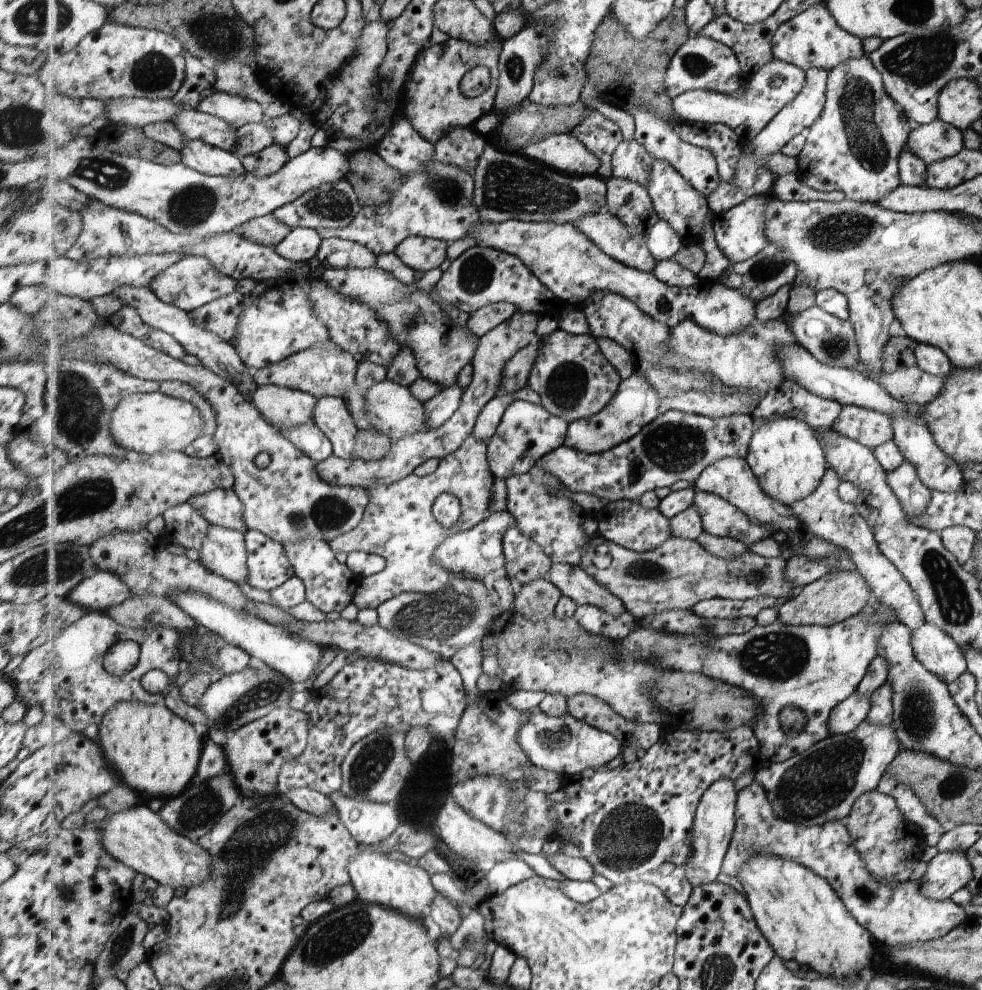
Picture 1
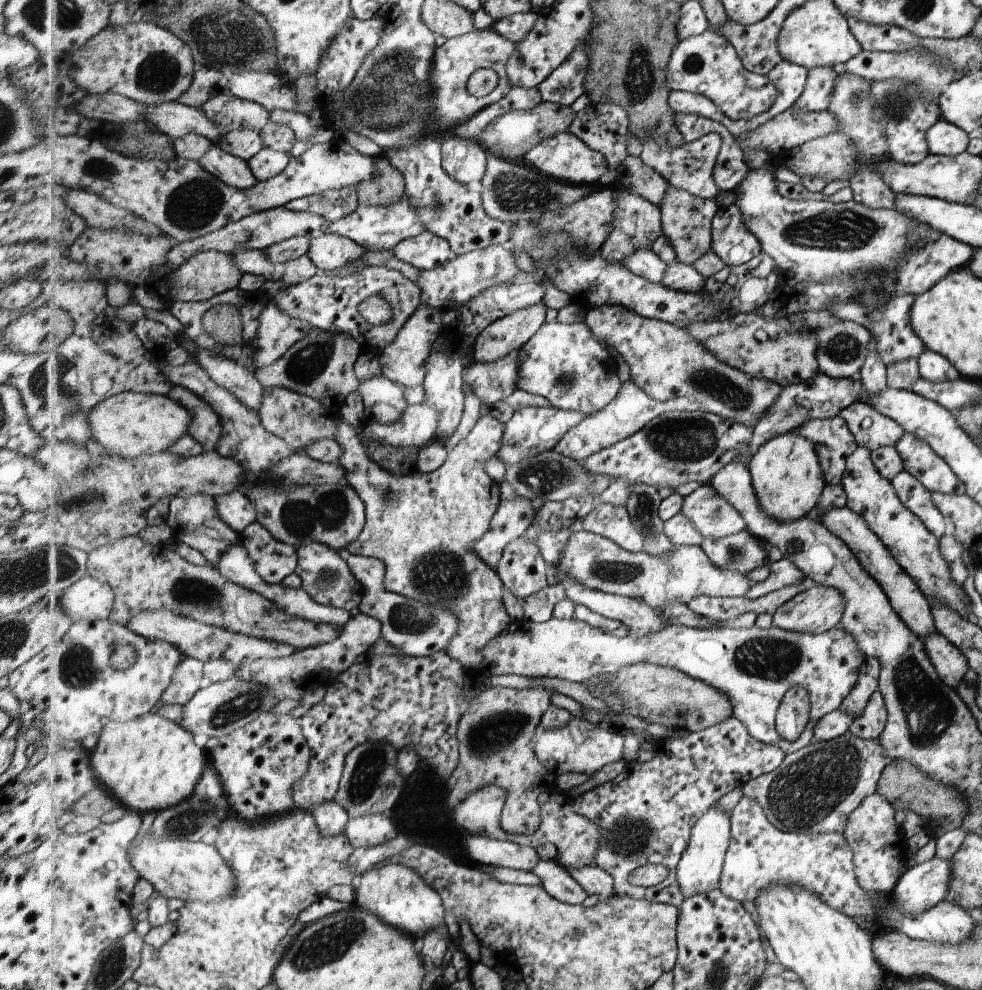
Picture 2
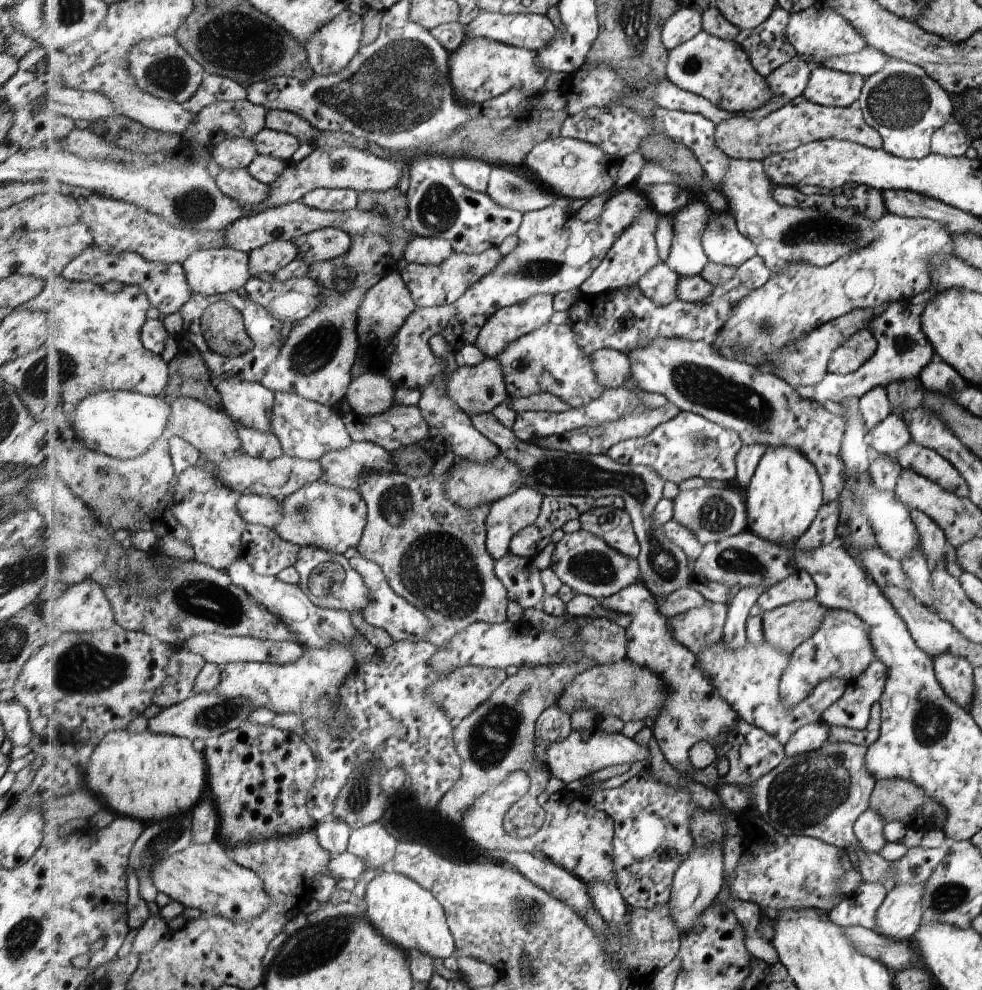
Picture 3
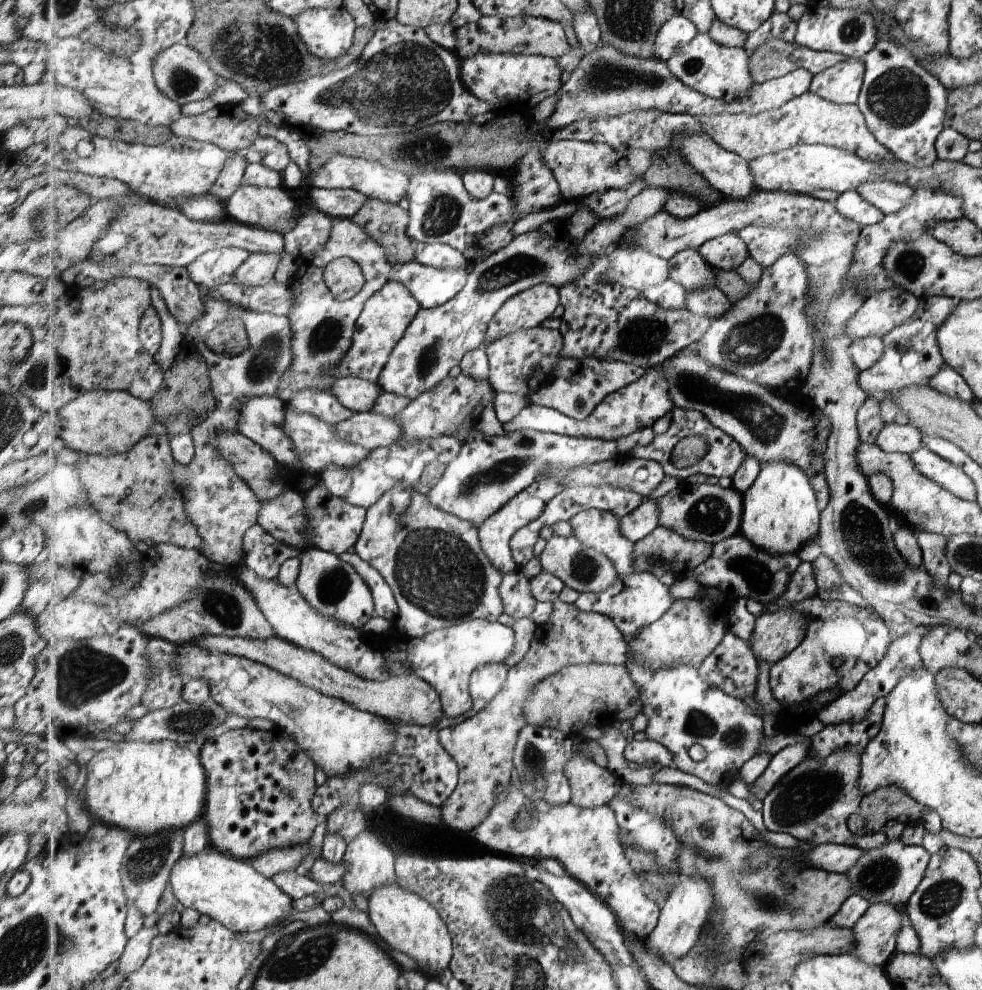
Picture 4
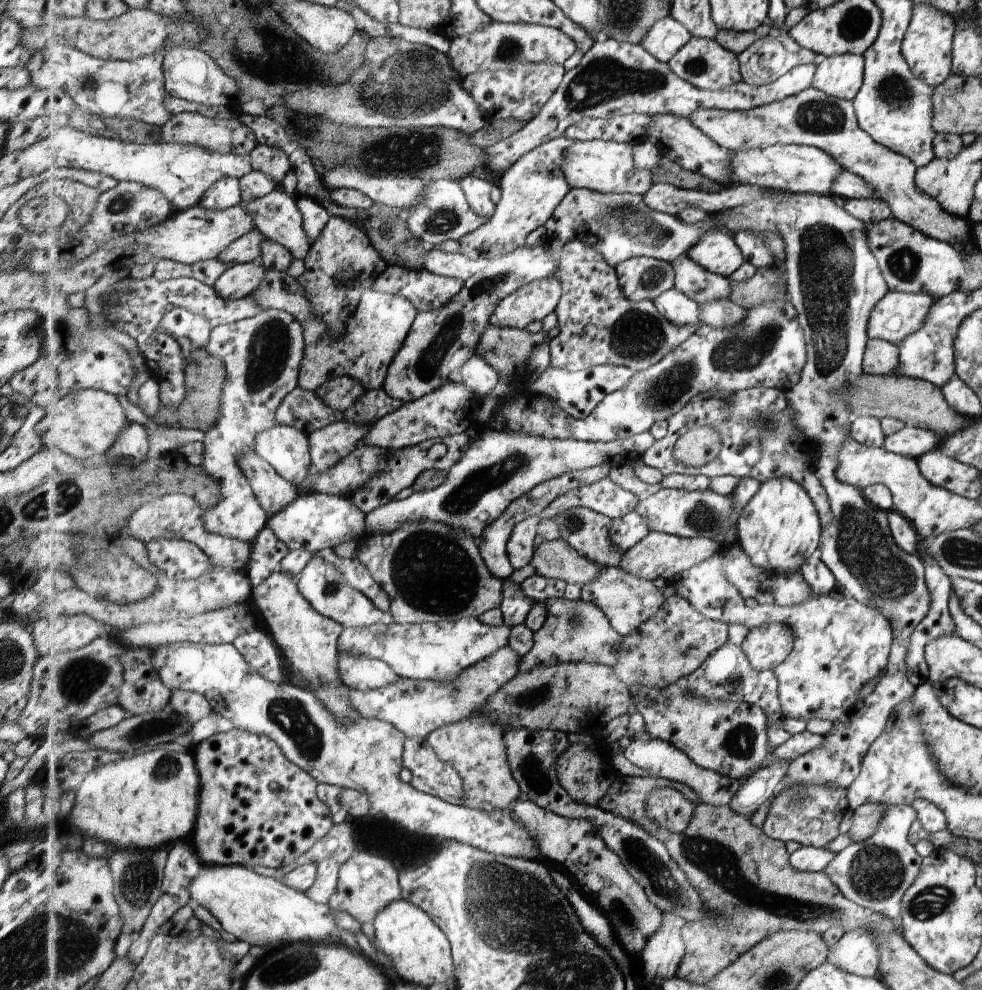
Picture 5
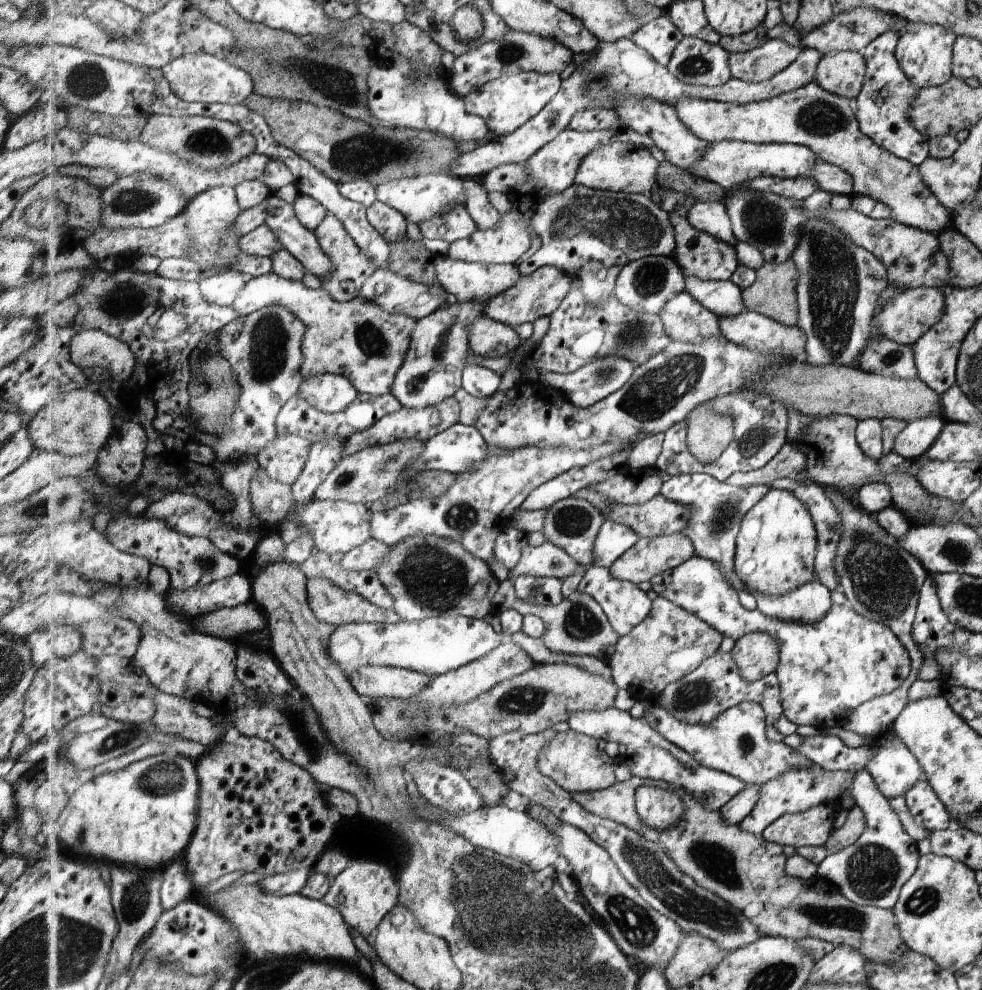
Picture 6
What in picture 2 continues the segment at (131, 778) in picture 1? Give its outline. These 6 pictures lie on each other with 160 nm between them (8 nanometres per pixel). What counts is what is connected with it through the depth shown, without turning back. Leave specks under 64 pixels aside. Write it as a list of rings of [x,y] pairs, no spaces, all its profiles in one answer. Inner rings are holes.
[[[159,712],[127,723],[106,724],[91,755],[99,784],[111,791],[125,809],[140,814],[157,814],[187,800],[210,762],[209,752],[195,744],[191,731]]]

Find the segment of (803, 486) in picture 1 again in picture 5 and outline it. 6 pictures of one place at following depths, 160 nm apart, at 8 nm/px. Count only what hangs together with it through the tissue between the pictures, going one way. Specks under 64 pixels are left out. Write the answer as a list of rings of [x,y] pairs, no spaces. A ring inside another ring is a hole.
[[[783,477],[762,483],[759,492],[743,509],[738,529],[739,545],[755,566],[779,575],[801,572],[802,566],[819,550],[823,531],[812,496],[802,484]]]

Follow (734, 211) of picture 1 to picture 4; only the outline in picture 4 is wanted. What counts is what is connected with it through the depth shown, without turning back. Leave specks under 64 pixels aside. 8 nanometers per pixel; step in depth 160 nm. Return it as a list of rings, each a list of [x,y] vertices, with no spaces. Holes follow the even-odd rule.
[[[738,233],[711,239],[698,251],[715,270],[737,271],[750,257],[750,248]]]

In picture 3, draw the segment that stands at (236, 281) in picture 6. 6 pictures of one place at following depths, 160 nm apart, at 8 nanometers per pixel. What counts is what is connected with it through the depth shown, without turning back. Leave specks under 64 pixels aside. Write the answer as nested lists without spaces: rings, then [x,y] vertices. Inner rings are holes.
[[[279,239],[265,246],[259,247],[250,252],[250,271],[252,277],[257,277],[258,274],[265,274],[269,272],[275,276],[278,270],[285,268],[288,264],[291,264],[295,259],[299,258],[297,245],[293,241],[286,241]]]

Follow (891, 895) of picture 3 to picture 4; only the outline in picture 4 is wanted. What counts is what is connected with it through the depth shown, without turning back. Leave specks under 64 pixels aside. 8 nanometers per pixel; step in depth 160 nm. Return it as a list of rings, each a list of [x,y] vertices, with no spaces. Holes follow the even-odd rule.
[[[889,903],[871,905],[854,926],[856,938],[853,955],[871,966],[884,967],[894,954],[899,928],[905,925],[904,914],[899,914]]]

